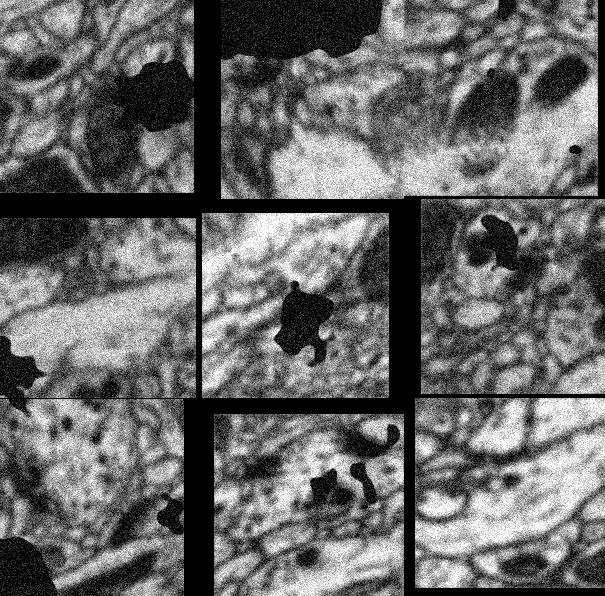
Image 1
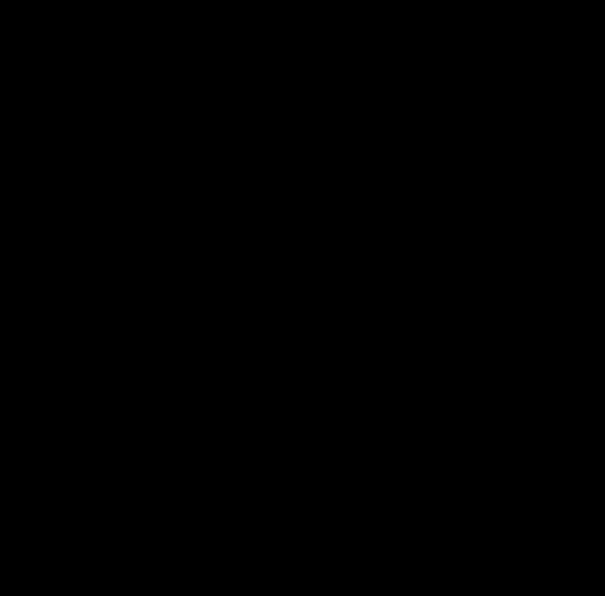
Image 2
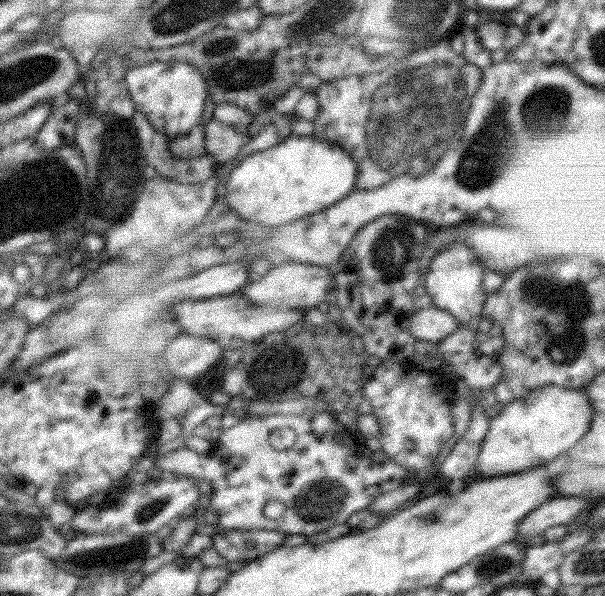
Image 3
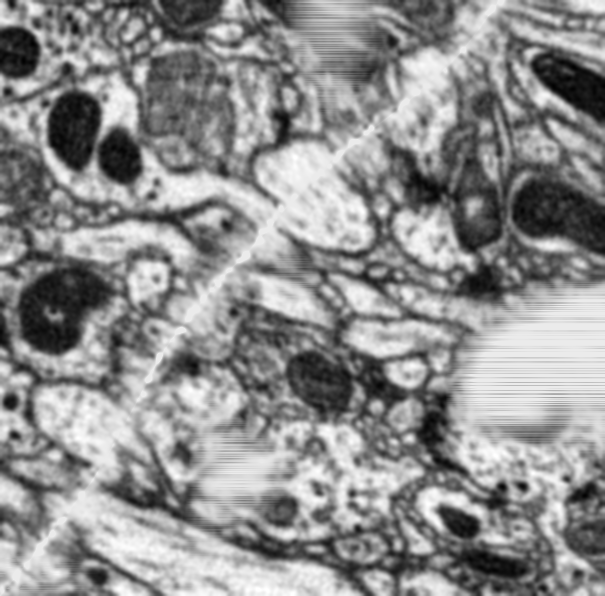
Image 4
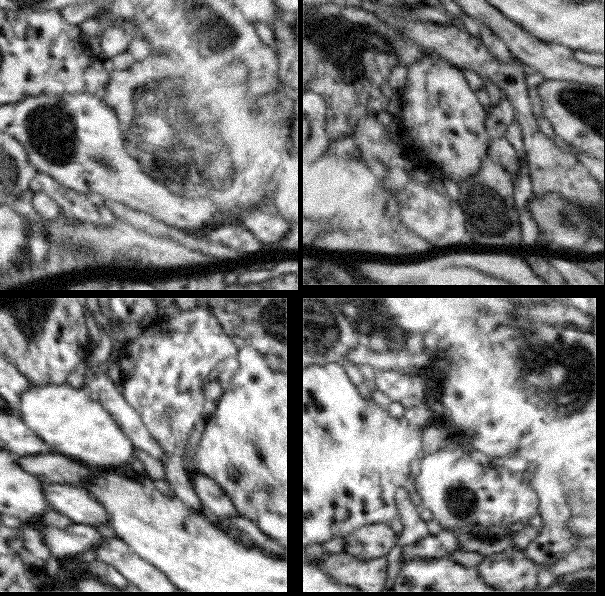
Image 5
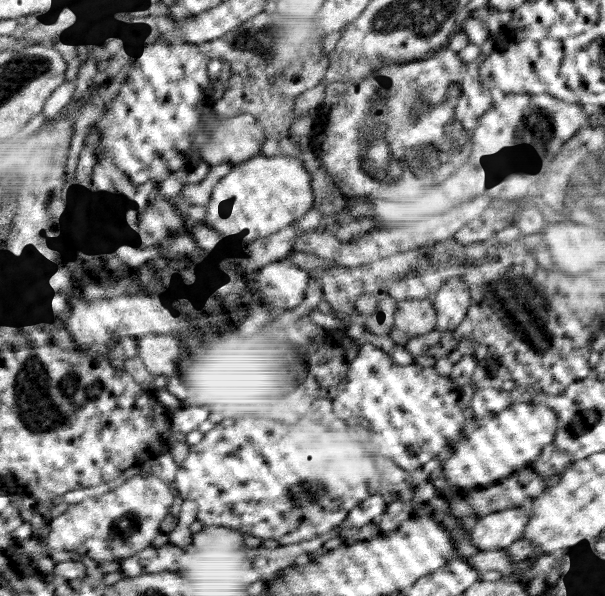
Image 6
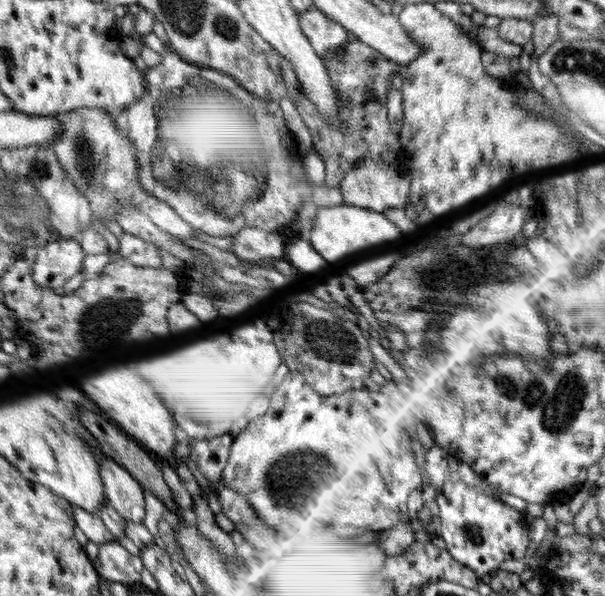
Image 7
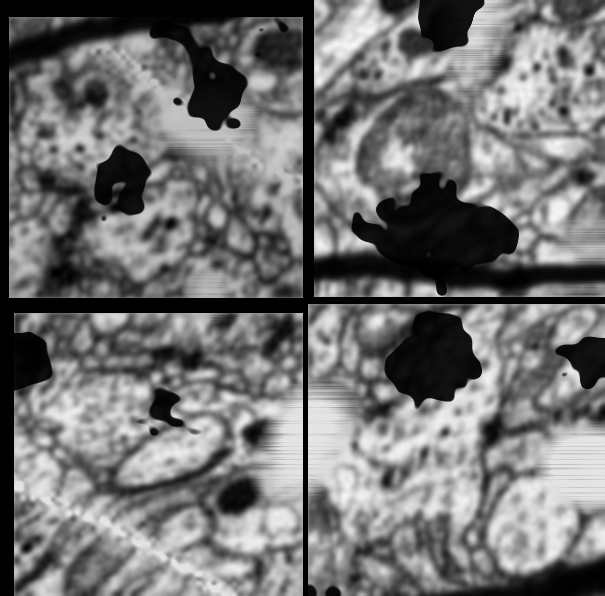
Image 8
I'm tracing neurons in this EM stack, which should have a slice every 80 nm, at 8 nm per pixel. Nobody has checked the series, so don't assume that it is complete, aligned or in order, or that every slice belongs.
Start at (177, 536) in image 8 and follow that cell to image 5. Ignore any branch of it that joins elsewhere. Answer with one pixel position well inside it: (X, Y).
(70, 502)

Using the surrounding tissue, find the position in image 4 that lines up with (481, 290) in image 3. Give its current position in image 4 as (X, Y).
(122, 281)

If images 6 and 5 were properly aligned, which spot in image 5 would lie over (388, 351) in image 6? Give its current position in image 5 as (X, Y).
(187, 308)

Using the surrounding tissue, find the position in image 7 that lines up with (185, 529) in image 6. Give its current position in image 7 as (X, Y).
(418, 531)

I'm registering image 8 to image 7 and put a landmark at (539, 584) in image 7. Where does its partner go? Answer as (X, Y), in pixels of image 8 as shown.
(62, 288)

